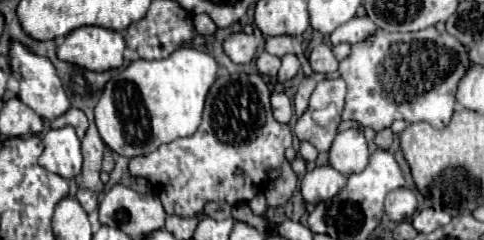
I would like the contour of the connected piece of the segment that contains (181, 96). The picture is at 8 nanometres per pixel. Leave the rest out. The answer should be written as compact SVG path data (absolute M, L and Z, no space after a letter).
M183 45L165 60L135 60L123 72L117 72L101 92L101 98L95 106L95 122L103 142L117 154L133 158L157 150L165 142L191 136L201 124L203 102L207 90L215 82L219 64L211 54L205 54L192 46Z

